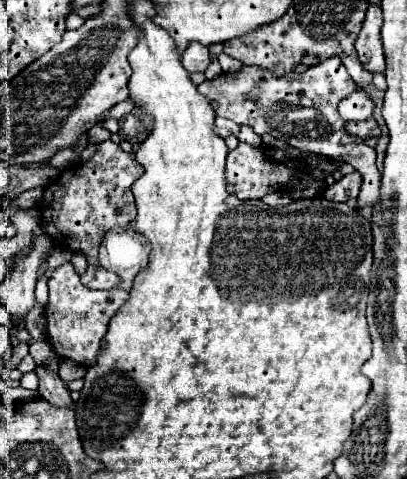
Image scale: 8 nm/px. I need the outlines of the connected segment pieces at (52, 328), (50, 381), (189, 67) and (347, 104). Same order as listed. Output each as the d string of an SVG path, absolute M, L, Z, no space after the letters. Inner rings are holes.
M132 233L132 239L134 239L134 243L138 241L138 249L140 249L138 257L132 253L110 253L112 271L120 277L118 287L112 287L108 291L86 289L80 283L80 275L74 271L72 263L64 263L64 265L56 267L54 273L48 277L50 299L46 305L46 321L48 321L46 327L48 327L48 343L54 347L58 357L72 359L72 361L80 363L82 367L90 367L96 363L96 355L100 349L100 341L106 335L108 321L118 311L118 307L122 307L128 301L134 277L148 263L148 253L150 253L148 239L144 235L134 235L134 233Z
M38 365L36 367L36 375L40 379L40 387L38 387L40 397L44 397L48 403L52 403L56 407L68 407L68 405L72 405L70 391L66 389L66 385L58 377L58 373L50 371L46 365Z
M190 43L190 47L184 51L182 55L182 65L188 73L194 71L206 71L206 67L210 65L210 55L208 55L208 47L200 45L200 43Z
M356 89L354 95L348 95L346 99L340 101L338 105L340 115L346 121L360 121L360 119L368 119L374 113L374 101L366 95L366 91Z

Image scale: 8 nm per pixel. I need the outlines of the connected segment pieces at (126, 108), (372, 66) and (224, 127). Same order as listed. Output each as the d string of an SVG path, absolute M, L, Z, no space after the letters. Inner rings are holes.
M128 99L122 103L119 103L115 105L110 111L107 111L104 113L102 116L101 122L109 119L109 118L115 118L115 119L120 119L124 115L127 115L134 109L134 101L131 99Z
M370 5L366 19L362 23L360 35L356 39L358 59L360 59L362 67L370 73L384 73L386 71L380 27L382 27L382 11L380 11L380 7Z
M216 117L214 121L214 133L222 139L226 139L228 135L238 135L238 125L230 119L222 119L222 117Z

